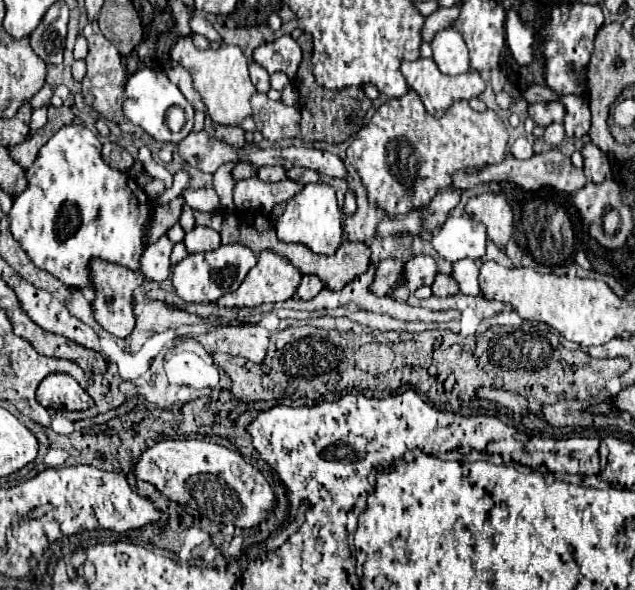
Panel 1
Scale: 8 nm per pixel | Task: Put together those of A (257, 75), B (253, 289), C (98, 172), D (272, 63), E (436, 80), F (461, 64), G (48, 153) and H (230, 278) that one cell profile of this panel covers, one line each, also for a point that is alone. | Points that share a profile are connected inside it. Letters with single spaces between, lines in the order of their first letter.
A
B
C G
D
E
F
H

